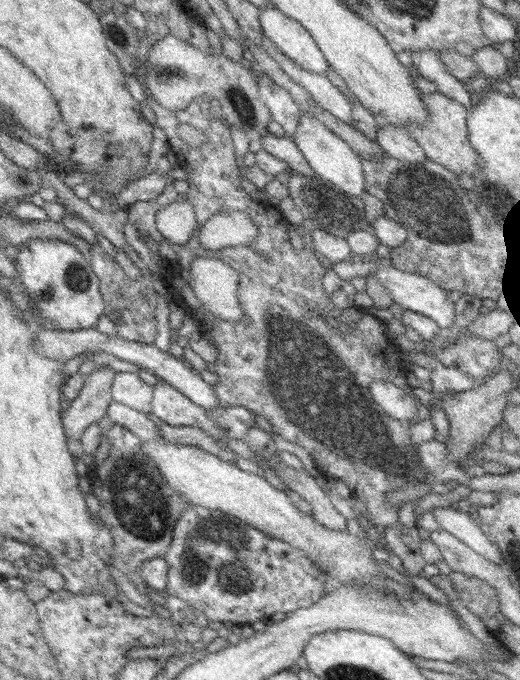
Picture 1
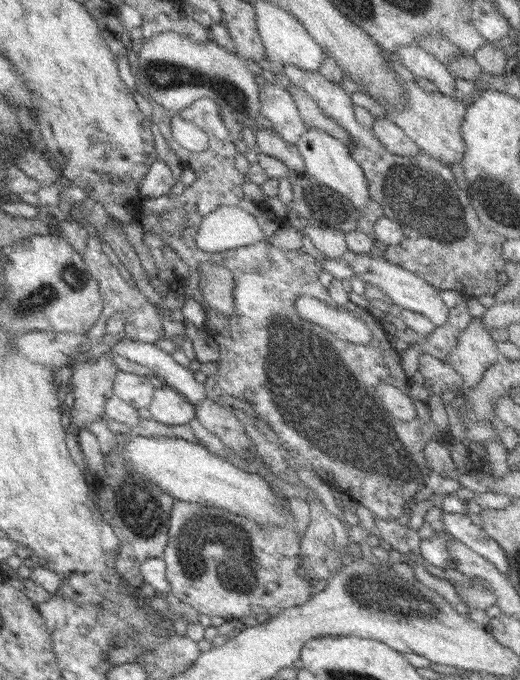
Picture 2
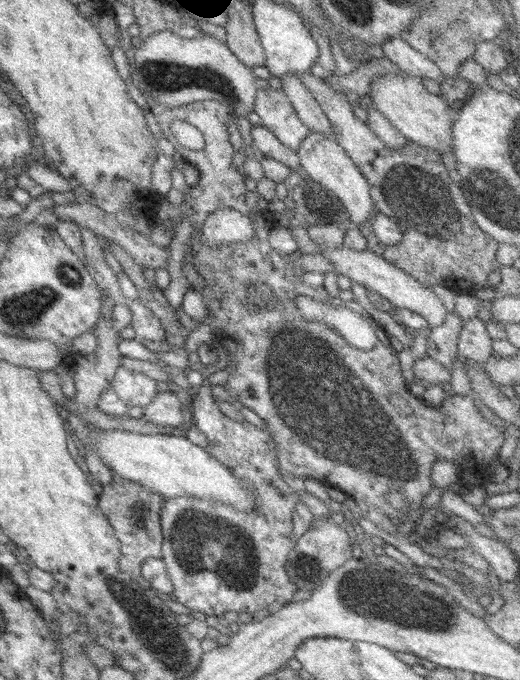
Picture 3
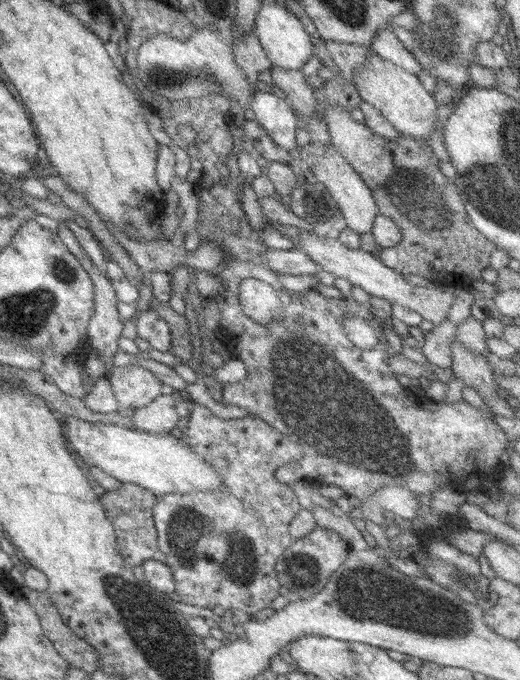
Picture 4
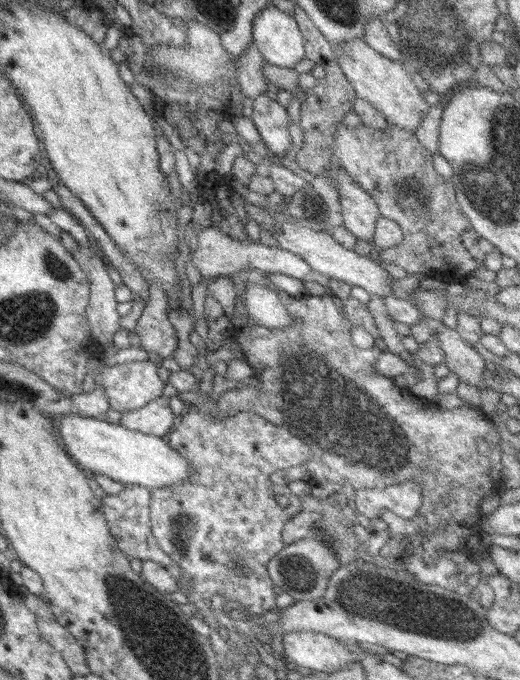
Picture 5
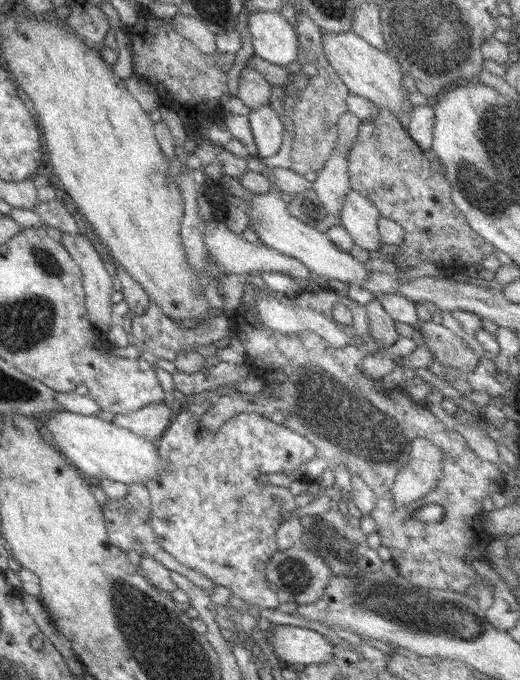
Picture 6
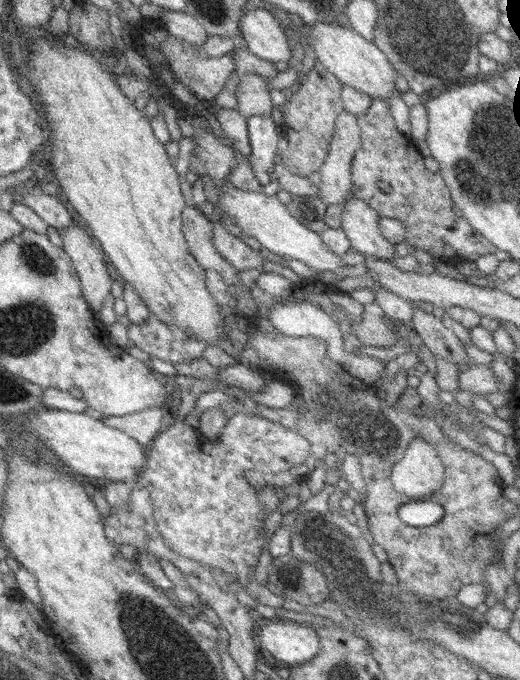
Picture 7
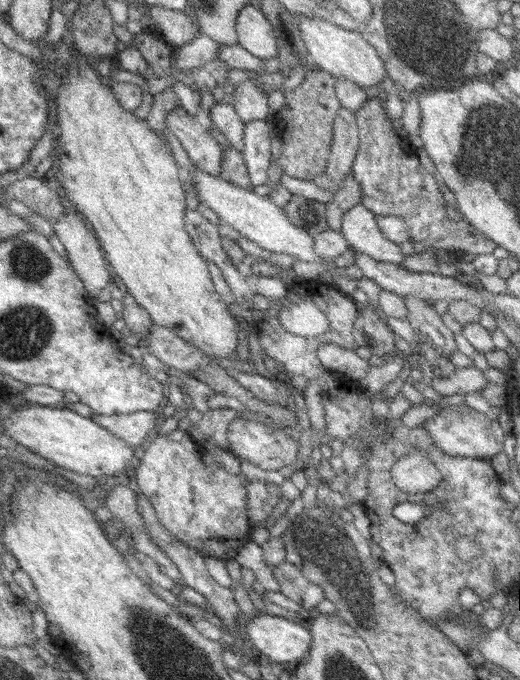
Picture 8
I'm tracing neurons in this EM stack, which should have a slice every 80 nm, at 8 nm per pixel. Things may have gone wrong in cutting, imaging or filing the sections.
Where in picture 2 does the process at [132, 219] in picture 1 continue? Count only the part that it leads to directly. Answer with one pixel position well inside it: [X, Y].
[318, 394]

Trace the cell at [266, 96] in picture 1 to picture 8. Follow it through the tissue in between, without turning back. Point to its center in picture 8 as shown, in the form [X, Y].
[256, 153]

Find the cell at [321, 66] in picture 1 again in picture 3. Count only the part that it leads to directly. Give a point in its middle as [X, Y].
[287, 46]

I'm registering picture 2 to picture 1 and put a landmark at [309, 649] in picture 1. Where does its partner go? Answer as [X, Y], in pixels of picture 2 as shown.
[309, 649]

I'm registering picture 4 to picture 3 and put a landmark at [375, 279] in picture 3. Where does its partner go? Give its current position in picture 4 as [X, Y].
[375, 279]

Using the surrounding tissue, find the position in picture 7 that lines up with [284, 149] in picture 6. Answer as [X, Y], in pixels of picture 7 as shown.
[284, 149]

